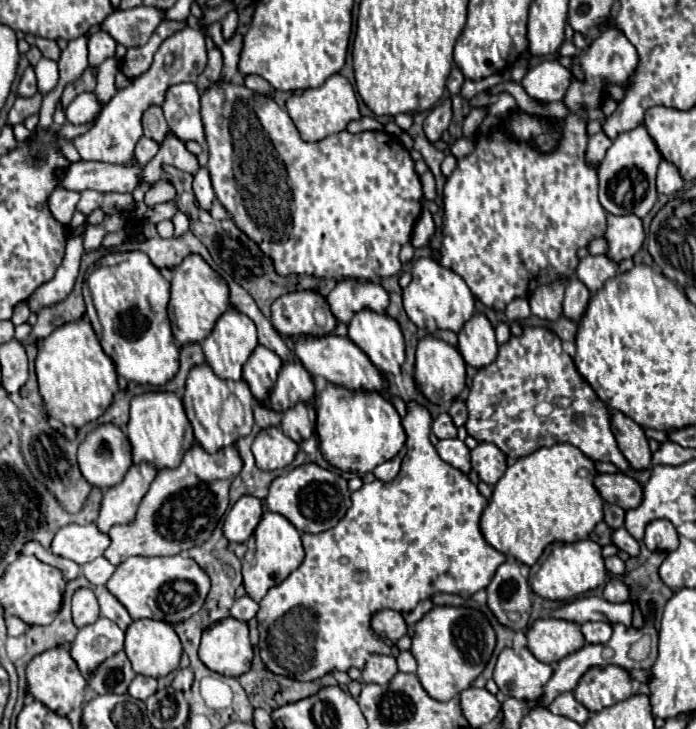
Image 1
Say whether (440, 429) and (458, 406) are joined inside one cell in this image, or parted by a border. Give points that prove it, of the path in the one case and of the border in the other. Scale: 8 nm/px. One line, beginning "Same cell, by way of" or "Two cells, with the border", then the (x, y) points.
Two cells, with the border (446, 411), (449, 413), (449, 416), (451, 417), (453, 424), (458, 428)

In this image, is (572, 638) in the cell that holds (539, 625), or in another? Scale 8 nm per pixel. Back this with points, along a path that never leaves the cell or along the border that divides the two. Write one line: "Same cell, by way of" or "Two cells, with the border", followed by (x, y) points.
Same cell, by way of (558, 630)

